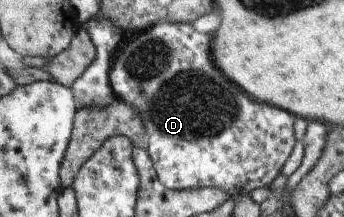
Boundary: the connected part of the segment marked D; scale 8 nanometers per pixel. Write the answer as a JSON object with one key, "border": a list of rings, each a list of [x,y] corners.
{"border":[[[157,22],[147,29],[140,31],[133,37],[122,42],[123,49],[117,55],[113,67],[108,71],[109,87],[115,95],[115,99],[128,103],[138,111],[141,116],[146,135],[146,152],[152,161],[152,168],[155,170],[158,180],[170,190],[196,190],[210,187],[226,191],[230,196],[249,193],[253,189],[269,185],[279,175],[282,165],[294,146],[293,121],[295,116],[288,111],[279,109],[269,104],[251,99],[239,86],[236,86],[230,79],[226,78],[217,67],[213,67],[209,53],[209,35],[199,33],[193,29],[189,22]]]}

